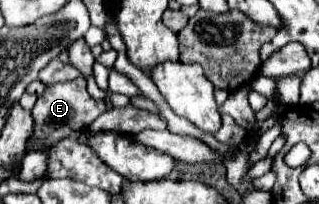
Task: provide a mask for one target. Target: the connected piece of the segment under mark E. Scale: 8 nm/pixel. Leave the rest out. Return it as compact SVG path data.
M78 77L68 83L48 85L32 109L32 115L36 121L34 137L36 137L36 141L42 141L42 145L46 145L46 141L56 143L62 137L66 137L70 131L80 131L82 125L90 125L104 111L106 111L106 103L96 101L88 95L86 85L84 85L84 77Z

